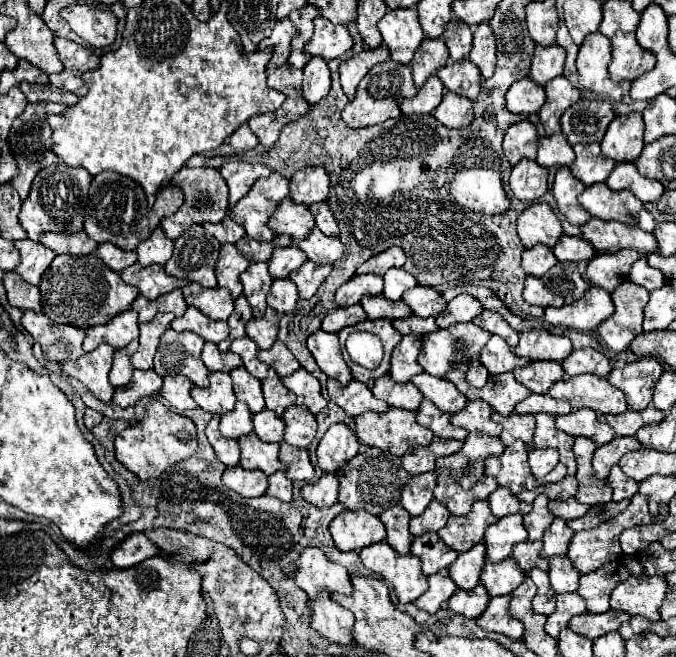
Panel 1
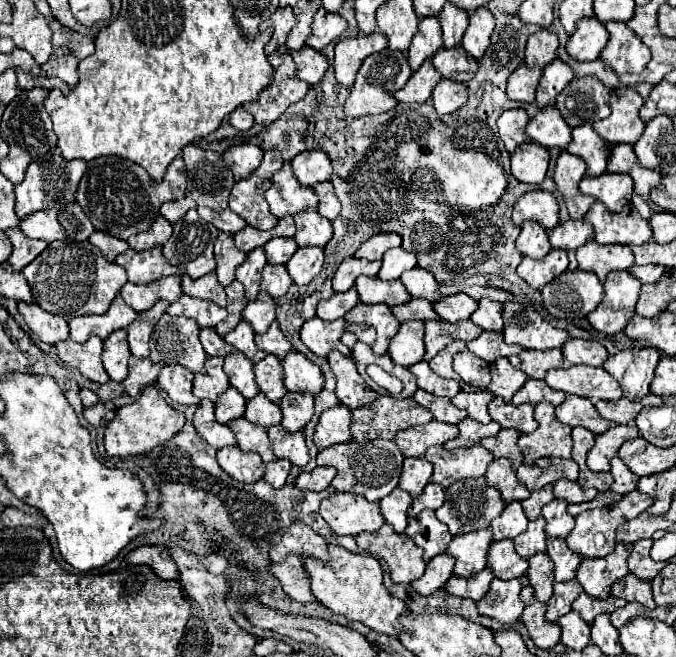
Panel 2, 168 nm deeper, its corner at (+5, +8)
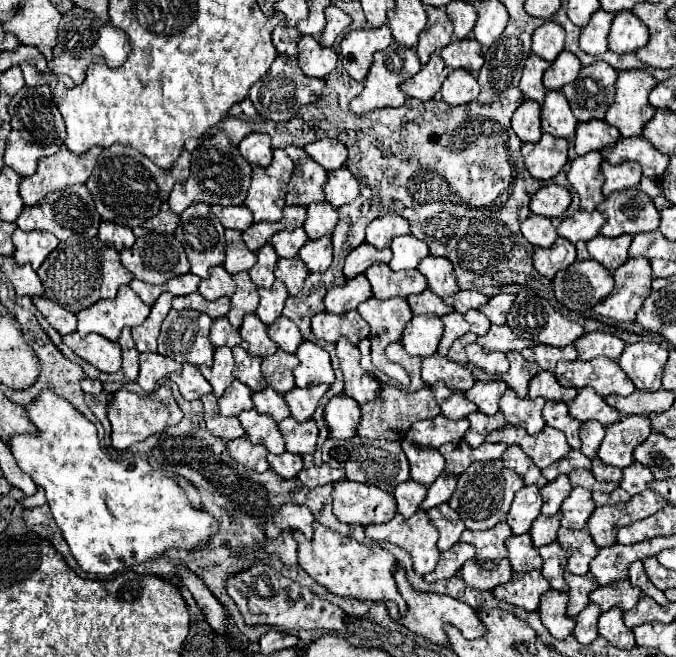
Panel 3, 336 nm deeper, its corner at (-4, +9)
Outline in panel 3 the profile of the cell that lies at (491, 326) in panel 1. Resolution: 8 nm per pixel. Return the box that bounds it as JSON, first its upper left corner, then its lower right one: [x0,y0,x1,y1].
[480,295,514,325]

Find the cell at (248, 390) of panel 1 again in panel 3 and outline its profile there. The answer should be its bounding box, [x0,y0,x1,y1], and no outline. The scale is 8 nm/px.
[232,347,266,393]

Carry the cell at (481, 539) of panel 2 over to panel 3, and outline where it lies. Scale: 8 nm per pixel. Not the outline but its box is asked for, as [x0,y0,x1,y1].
[460,523,512,561]

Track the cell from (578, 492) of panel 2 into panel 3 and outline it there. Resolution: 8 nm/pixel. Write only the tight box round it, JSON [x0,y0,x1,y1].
[568,469,618,493]

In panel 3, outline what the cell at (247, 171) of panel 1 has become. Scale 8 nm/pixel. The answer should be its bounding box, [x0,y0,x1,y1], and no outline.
[238,133,272,167]

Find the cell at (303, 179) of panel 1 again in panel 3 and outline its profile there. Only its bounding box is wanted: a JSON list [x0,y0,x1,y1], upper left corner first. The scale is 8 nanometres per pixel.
[304,139,346,171]

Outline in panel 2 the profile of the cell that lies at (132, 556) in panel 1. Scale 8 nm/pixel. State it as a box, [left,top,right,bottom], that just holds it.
[127,546,179,580]

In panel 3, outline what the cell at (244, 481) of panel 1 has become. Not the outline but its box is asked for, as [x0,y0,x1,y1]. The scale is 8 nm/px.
[228,437,270,473]

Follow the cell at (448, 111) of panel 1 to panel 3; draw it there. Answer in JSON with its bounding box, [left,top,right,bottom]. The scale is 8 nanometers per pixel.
[442,69,480,105]

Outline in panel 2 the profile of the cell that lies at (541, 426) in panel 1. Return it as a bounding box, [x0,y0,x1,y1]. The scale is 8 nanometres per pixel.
[519,402,571,462]

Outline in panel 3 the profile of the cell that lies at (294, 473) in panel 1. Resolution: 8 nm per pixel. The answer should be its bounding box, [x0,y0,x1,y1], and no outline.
[278,417,318,455]

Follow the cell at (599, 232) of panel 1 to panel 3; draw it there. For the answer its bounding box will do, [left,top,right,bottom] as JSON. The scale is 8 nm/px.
[598,189,660,237]

